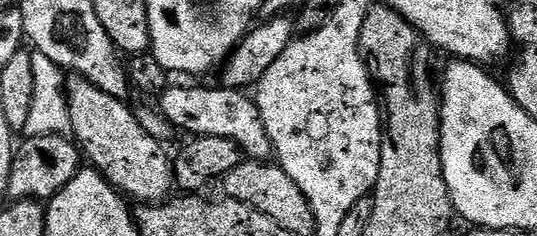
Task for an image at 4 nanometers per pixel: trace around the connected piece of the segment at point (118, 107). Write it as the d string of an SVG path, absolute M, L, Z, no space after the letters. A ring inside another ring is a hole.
M69 76L66 81L68 90L68 106L70 107L70 123L72 124L71 136L80 146L81 154L86 158L87 164L93 169L100 170L104 178L119 189L125 198L136 203L160 203L173 192L174 165L161 142L154 138L142 127L135 112L124 106L125 102L114 95L106 95L106 91L90 83L85 77Z

